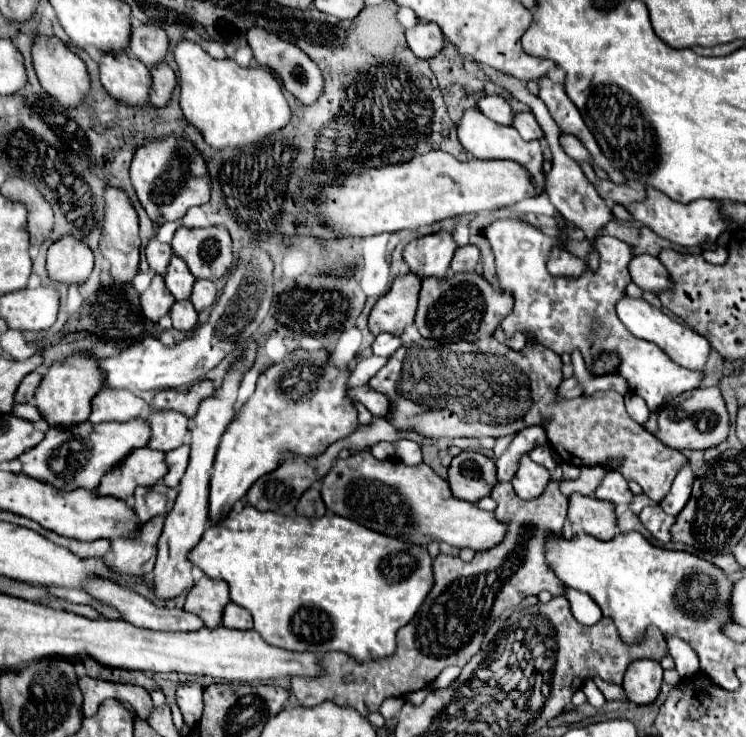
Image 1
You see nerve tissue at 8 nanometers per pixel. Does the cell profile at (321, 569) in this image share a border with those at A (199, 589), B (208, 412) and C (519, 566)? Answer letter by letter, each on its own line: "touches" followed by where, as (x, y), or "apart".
A: touches (225, 583)
B: touches (194, 545)
C: touches (396, 633)

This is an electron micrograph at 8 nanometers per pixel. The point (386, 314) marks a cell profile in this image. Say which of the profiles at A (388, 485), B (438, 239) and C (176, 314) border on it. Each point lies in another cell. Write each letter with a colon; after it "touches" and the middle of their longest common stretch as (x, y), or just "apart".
A: apart
B: touches (416, 275)
C: apart

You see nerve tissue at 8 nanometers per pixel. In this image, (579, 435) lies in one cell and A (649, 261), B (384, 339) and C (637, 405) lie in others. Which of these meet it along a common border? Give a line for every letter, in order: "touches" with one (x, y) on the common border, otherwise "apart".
A: apart
B: touches (394, 351)
C: touches (629, 414)

